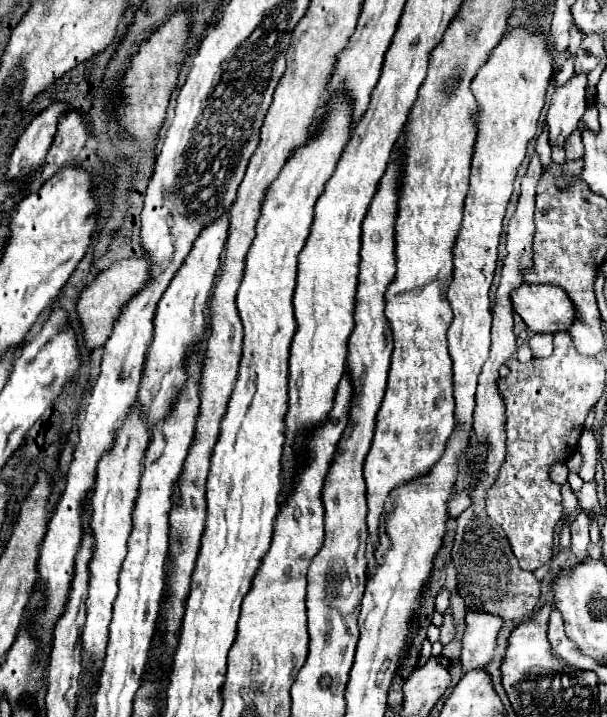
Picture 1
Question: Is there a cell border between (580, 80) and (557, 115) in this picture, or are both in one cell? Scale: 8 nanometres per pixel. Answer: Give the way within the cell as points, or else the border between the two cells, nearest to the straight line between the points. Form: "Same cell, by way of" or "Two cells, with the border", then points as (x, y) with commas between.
Same cell, by way of (567, 112)

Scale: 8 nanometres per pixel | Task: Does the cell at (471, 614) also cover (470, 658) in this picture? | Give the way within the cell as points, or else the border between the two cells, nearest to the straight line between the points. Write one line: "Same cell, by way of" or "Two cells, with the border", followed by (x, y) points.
Same cell, by way of (477, 639)

